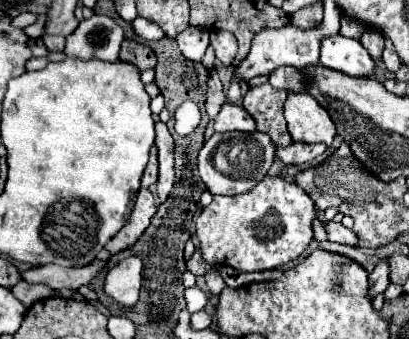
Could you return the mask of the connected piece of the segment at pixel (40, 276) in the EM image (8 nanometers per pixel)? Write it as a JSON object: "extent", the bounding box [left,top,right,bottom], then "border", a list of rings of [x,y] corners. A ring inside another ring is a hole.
{"extent":[21,259,107,289],"border":[[[95,259],[85,267],[61,267],[61,265],[49,263],[49,265],[39,265],[25,271],[21,277],[29,283],[45,283],[53,289],[61,289],[61,287],[79,289],[81,285],[89,285],[91,279],[97,277],[105,267],[107,267],[107,261],[99,261],[99,259]]]}

